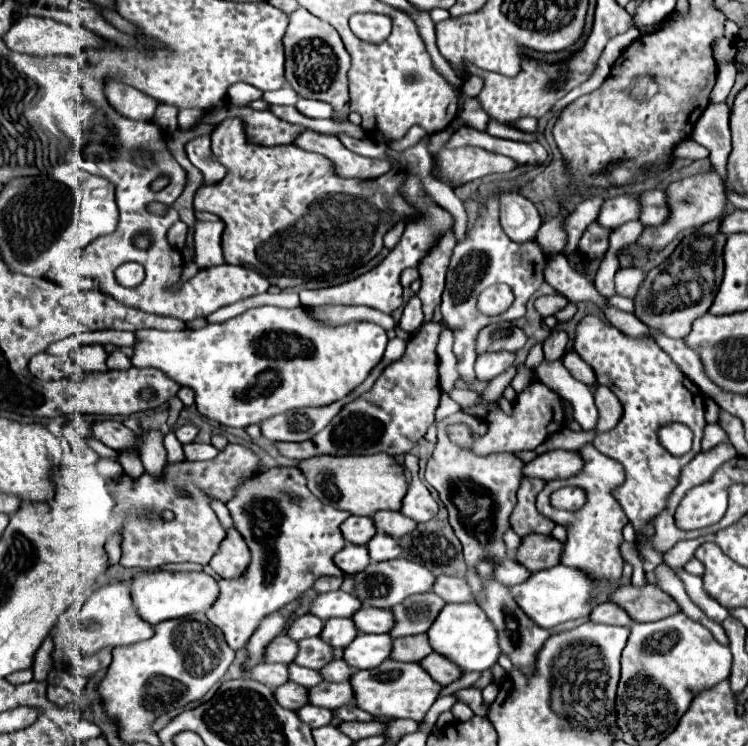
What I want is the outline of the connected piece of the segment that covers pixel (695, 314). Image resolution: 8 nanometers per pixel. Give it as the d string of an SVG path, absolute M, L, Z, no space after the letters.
M712 220L692 232L688 232L672 256L648 272L640 292L636 294L634 314L652 328L662 330L670 338L686 338L692 330L692 322L708 312L712 300L722 282L722 250L726 236L720 232L722 220Z

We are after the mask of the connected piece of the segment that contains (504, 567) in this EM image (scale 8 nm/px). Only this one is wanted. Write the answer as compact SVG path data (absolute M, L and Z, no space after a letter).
M506 558L506 560L494 570L494 576L496 576L496 580L502 582L502 584L516 586L516 584L528 580L528 576L532 576L532 574L530 574L528 568L524 568L518 560Z

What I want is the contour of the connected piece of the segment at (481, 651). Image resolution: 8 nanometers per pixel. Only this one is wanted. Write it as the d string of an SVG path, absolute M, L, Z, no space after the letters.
M474 602L446 604L442 612L438 614L436 622L432 624L432 628L428 630L428 638L430 638L432 648L438 654L448 656L452 662L456 662L466 672L490 670L498 662L498 656L500 656L496 628L484 614L484 610Z

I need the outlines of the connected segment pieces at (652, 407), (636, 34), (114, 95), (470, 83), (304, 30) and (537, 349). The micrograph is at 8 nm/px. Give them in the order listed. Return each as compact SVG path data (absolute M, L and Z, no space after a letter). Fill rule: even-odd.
M584 316L574 334L574 352L594 370L596 382L606 384L616 398L622 402L624 414L620 422L594 438L594 448L614 460L618 460L626 470L626 480L620 488L612 490L612 496L622 506L636 534L646 536L648 540L636 542L638 554L644 562L644 570L652 572L664 564L664 554L658 552L650 538L654 536L654 516L666 508L666 500L678 484L682 468L700 452L700 440L704 434L704 394L680 372L680 366L650 338L650 336L628 336L604 322L598 316ZM670 422L686 424L694 432L694 444L684 456L668 454L658 442L658 428Z
M632 27L623 34L612 38L603 50L598 61L598 65L588 81L571 90L566 96L560 99L553 107L551 112L557 113L562 111L566 106L574 102L584 93L590 93L598 89L609 76L612 66L616 60L634 40L640 38L640 32L637 28Z
M108 80L105 83L104 93L108 96L108 102L122 116L132 120L152 120L158 104L152 96L146 96L144 92L115 80Z
M470 75L469 79L464 82L462 91L468 97L476 97L484 86L483 80L476 75Z
M298 8L288 16L288 30L282 40L284 46L284 70L288 84L296 90L300 98L322 100L334 106L340 116L348 116L348 70L350 56L344 50L344 44L338 32L324 20L312 16L308 10Z
M536 344L532 346L528 358L524 360L524 364L528 364L528 368L532 368L532 372L536 370L536 364L540 364L540 360L544 360L544 354L542 354L542 344Z

